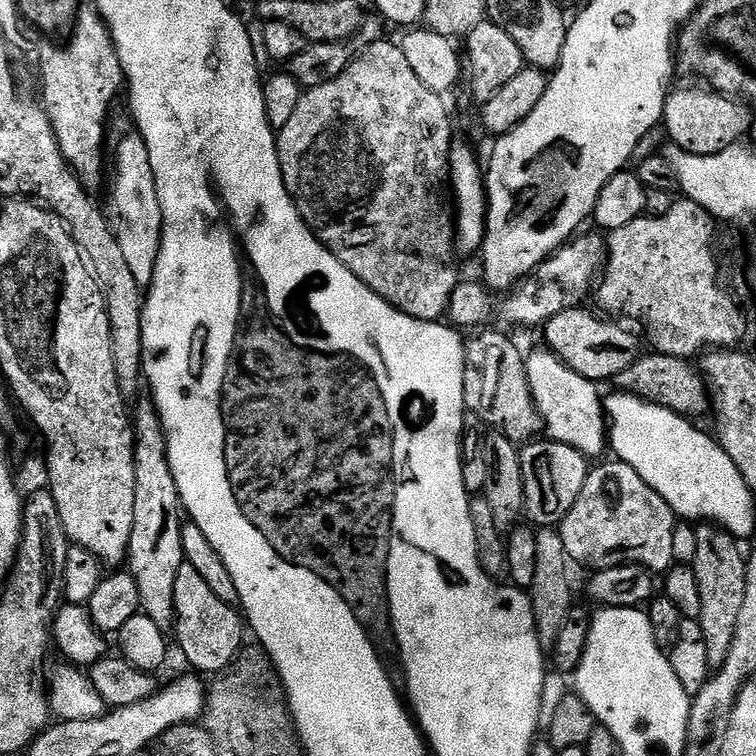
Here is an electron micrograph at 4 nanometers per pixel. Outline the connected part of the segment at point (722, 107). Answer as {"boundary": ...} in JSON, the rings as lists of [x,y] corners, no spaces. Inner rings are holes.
{"boundary":[[[708,86],[680,88],[669,91],[664,103],[662,128],[668,131],[668,140],[683,152],[699,156],[713,156],[732,145],[741,143],[748,128],[749,109],[741,101],[725,96]]]}

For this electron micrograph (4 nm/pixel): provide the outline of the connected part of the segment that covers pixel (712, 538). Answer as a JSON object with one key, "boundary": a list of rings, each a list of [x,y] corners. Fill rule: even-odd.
{"boundary":[[[704,522],[695,529],[697,553],[690,559],[694,574],[698,574],[698,590],[702,594],[702,638],[706,638],[706,658],[710,658],[713,670],[720,668],[734,646],[734,629],[738,627],[738,614],[746,599],[746,570],[748,562],[745,553],[740,553],[741,541],[726,529],[711,522]]]}

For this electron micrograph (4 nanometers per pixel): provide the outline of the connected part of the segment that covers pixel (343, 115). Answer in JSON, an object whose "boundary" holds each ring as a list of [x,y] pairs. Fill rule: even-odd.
{"boundary":[[[391,39],[379,40],[376,44],[369,44],[363,49],[364,52],[353,59],[351,66],[342,70],[334,82],[326,82],[326,86],[314,86],[307,89],[301,95],[294,115],[290,122],[278,130],[276,137],[276,149],[280,155],[280,169],[282,178],[286,182],[286,190],[290,198],[296,203],[296,209],[304,219],[309,230],[316,235],[325,246],[374,294],[378,294],[390,306],[394,306],[399,312],[404,312],[415,320],[427,320],[429,322],[440,322],[447,317],[450,298],[456,290],[456,285],[462,279],[462,273],[456,269],[456,256],[458,257],[458,245],[456,242],[456,218],[453,205],[446,195],[446,185],[450,180],[450,169],[448,160],[452,157],[452,120],[448,117],[448,108],[444,105],[445,97],[441,93],[430,90],[418,79],[418,74],[410,67],[406,59],[403,47],[399,43],[391,44]]]}

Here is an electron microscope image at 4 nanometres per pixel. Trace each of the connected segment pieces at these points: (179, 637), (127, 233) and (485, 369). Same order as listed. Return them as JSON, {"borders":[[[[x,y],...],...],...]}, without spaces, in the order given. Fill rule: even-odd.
{"borders":[[[[186,563],[178,570],[178,579],[174,581],[174,604],[176,640],[185,658],[197,668],[193,669],[200,674],[219,674],[231,666],[232,659],[246,644],[246,624],[241,613],[233,605],[222,602],[222,598],[218,598],[218,594],[214,594],[214,590],[210,590],[198,575],[198,570]]],[[[132,130],[129,136],[124,136],[116,144],[116,169],[110,172],[110,188],[112,184],[112,204],[116,207],[116,216],[120,219],[120,228],[115,229],[116,241],[122,250],[122,255],[138,286],[147,289],[154,278],[154,266],[158,262],[158,254],[162,246],[162,202],[158,202],[158,186],[154,182],[154,166],[150,166],[150,150],[146,150],[146,142],[140,133]]],[[[481,331],[479,334],[481,336],[476,336],[473,340],[469,339],[466,344],[466,351],[464,354],[464,406],[465,409],[471,415],[476,416],[479,420],[483,420],[485,425],[489,429],[499,430],[506,438],[510,438],[514,442],[528,442],[533,439],[537,435],[536,431],[540,432],[542,428],[542,421],[539,410],[536,408],[535,400],[531,394],[530,382],[527,381],[527,366],[525,364],[525,353],[520,353],[518,349],[516,349],[516,344],[511,340],[508,336],[503,336],[500,332],[484,332]]]]}

